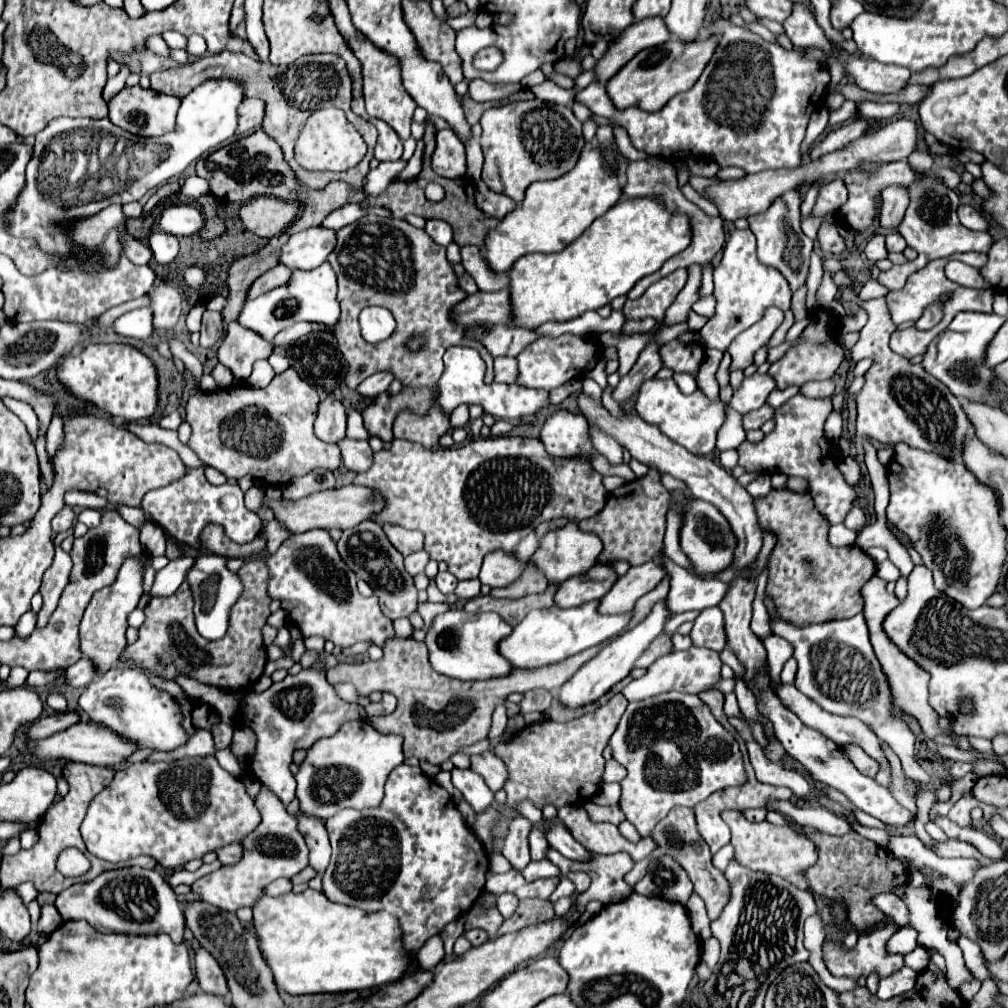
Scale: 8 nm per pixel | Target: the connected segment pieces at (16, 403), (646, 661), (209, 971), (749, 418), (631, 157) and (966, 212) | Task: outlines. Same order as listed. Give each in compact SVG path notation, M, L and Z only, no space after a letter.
M2 398L2 402L4 402L10 410L14 410L14 414L18 414L18 416L24 420L24 424L26 424L26 428L30 430L32 438L36 438L36 434L38 434L38 420L36 420L34 410L32 410L26 402L20 402L20 400L14 400L14 398Z
M662 634L662 636L658 636L658 638L650 644L648 652L644 652L644 656L636 662L636 666L638 666L638 668L648 668L654 660L658 660L658 658L666 656L666 654L668 654L668 652L672 652L672 650L674 650L672 634Z
M206 948L196 950L194 970L196 970L196 980L204 992L228 994L224 972L218 966L218 962L214 960L214 956L210 956L210 952L206 952Z
M764 404L762 408L754 410L754 412L748 412L744 414L744 430L750 430L750 428L760 428L766 420L772 420L774 418L774 408L770 408L770 404Z
M614 128L615 142L619 151L628 158L629 161L637 161L648 158L648 155L642 151L636 150L629 139L628 134L620 128Z
M960 206L958 208L958 218L960 218L960 222L966 226L966 228L970 228L970 230L986 230L988 228L988 220L978 212L978 210L974 210L972 206Z

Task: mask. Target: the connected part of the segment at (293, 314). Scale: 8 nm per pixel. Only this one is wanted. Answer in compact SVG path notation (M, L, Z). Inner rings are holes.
M324 262L314 270L294 270L288 284L274 288L254 300L248 300L238 316L238 322L244 328L262 334L266 340L272 340L276 332L296 322L316 322L324 326L334 326L338 320L340 320L340 304L336 300L336 276L328 262Z

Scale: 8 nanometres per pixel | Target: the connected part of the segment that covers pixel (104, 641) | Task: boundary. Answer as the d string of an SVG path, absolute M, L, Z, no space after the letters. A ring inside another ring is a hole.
M146 554L128 556L118 570L116 582L98 590L92 596L90 604L86 606L86 612L80 624L80 650L84 656L88 656L96 664L98 674L108 672L118 662L120 654L126 648L126 636L124 636L128 628L126 618L138 606L138 600L142 596L142 574L144 574L146 562L148 562Z

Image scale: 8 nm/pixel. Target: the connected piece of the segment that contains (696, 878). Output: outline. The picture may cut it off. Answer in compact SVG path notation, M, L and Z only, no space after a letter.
M682 806L672 808L670 814L666 816L666 820L662 820L654 828L652 838L658 842L660 848L666 850L666 854L676 858L680 862L680 866L688 872L690 880L694 882L694 892L706 902L706 910L708 910L710 920L716 920L718 914L722 912L722 908L730 900L730 890L728 890L728 882L726 882L724 874L718 868L714 868L714 864L710 862L710 850L708 850L706 842L702 840L702 836L696 830L694 810L692 808L682 808Z

